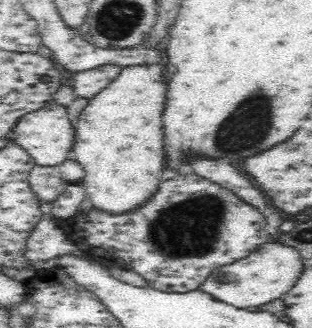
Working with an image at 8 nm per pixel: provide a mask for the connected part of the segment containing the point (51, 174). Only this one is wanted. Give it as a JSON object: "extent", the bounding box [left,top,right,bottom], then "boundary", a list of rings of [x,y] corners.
{"extent":[26,164,67,202],"boundary":[[[32,164],[26,172],[26,186],[39,200],[52,202],[67,187],[60,177],[57,166]]]}

